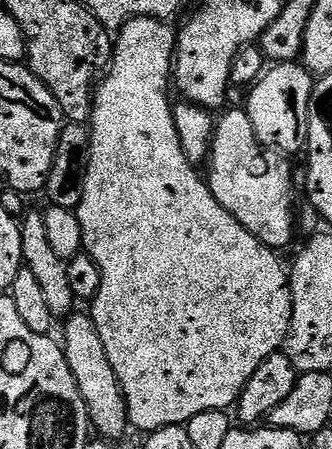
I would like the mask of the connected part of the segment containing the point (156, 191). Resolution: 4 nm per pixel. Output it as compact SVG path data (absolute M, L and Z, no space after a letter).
M151 16L129 19L119 28L115 35L113 53L117 75L113 69L106 70L103 78L96 84L93 92L93 114L89 116L89 160L85 166L83 181L83 197L77 207L79 225L83 225L83 251L92 257L95 265L99 265L101 284L99 293L91 301L91 314L95 321L95 329L99 329L99 337L103 341L103 349L107 349L107 361L111 361L111 369L115 369L115 377L119 377L121 388L127 401L129 422L134 428L152 433L164 427L180 427L191 421L199 413L223 411L232 408L241 396L243 385L251 381L251 373L267 361L276 351L285 346L287 329L291 325L291 309L293 298L289 288L289 271L281 264L276 250L263 245L247 228L239 225L219 201L211 193L208 182L198 168L183 153L183 145L179 145L179 129L175 129L173 116L174 104L169 103L171 95L171 72L175 62L177 36L168 22L153 19Z

